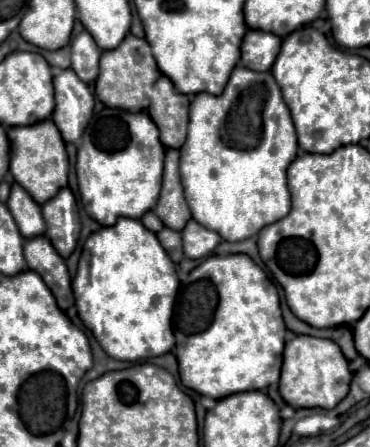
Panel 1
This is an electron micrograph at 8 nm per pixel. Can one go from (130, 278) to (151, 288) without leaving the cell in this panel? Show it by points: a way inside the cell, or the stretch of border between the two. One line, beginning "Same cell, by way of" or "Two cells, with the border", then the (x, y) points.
Same cell, by way of (149, 288)

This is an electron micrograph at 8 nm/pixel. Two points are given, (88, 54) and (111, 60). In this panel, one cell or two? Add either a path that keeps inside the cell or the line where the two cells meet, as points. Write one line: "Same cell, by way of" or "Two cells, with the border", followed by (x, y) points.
Two cells, with the border (92, 86), (96, 82), (96, 79), (99, 75), (99, 60), (101, 54), (103, 53), (103, 50)

